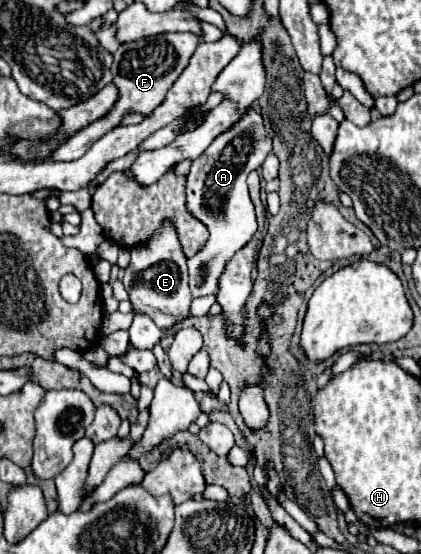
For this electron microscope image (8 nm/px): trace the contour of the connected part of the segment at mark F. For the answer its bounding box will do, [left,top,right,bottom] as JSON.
[51,32,201,160]

